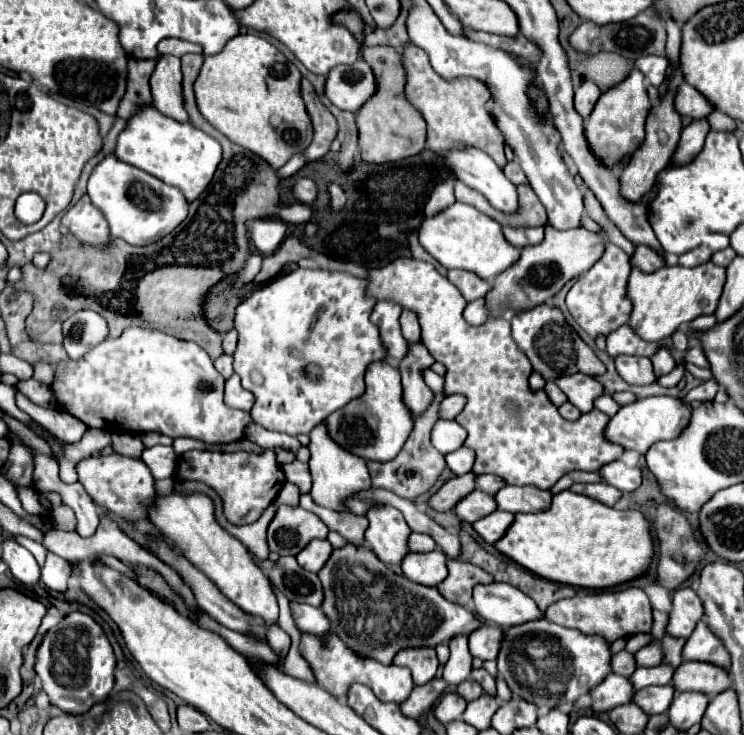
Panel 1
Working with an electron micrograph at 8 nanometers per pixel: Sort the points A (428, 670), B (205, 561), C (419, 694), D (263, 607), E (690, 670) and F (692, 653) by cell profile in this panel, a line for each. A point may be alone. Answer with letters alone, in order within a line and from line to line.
A
B D
C
E
F

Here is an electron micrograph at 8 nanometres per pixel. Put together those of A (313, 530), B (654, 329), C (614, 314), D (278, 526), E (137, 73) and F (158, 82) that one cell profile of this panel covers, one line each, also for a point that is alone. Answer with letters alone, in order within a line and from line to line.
A D
B
C
E
F

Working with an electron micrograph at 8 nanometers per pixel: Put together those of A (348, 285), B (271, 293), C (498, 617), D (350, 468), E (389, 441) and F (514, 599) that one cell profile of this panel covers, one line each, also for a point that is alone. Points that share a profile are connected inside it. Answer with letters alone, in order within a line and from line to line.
A B
C F
D
E

